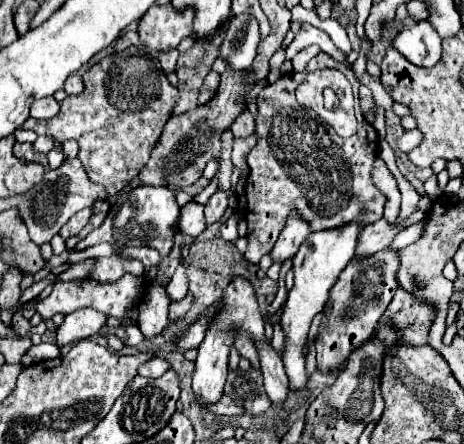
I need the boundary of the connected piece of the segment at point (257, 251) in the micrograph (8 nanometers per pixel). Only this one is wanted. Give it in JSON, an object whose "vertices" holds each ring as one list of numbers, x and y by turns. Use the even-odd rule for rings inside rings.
{"vertices":[[320,52,318,56,314,56,308,62,308,68,300,74,286,74,280,76,280,80,272,86,266,86,260,94,258,94,258,116,256,116,256,146,246,154,246,162,250,166,250,176,246,182,246,222,248,222,248,250,246,250,246,260,252,264,258,264,260,258,272,250,272,246,278,240,278,234,286,222,286,216,290,210,298,210,302,212,302,216,310,222,312,230,326,230,326,228,334,228,334,226,342,226,350,220,354,220,362,208,368,210,366,214,366,224,376,222,378,218,382,218,382,210,384,210,384,202,386,198,372,186,370,182,370,170,372,170,372,162,378,154,378,134,374,130,374,126,370,126,362,114,359,102,360,83,354,78,354,72,344,68,342,64,334,62,332,56,328,56,326,52],[320,68,336,68,340,72,346,74,346,78,352,85,352,91,355,98,355,115,358,122,357,131,350,138,340,138,328,124,324,124,310,108,304,108,298,104,294,90,300,82,304,82,306,74,320,70]]}

